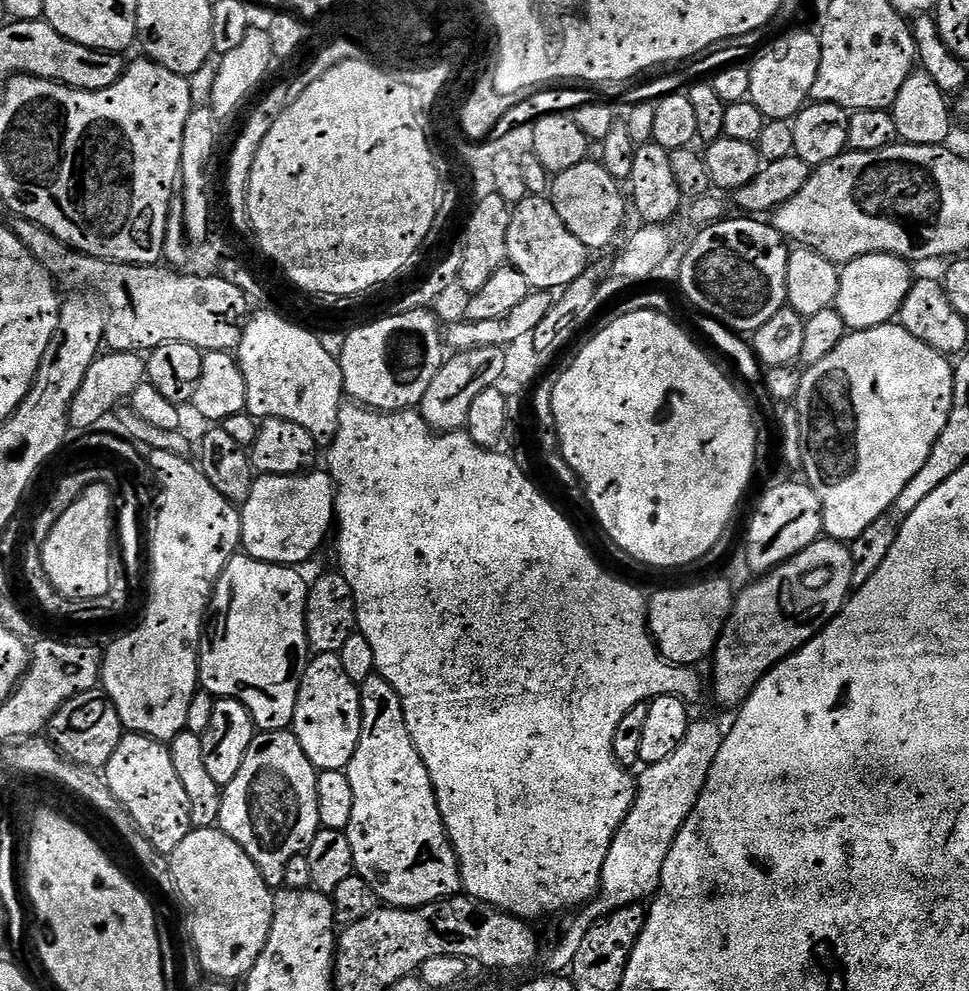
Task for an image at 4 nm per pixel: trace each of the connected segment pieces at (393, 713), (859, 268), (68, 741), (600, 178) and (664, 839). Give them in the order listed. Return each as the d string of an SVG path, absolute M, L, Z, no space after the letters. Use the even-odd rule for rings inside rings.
M379 674L366 677L358 687L360 690L360 741L356 747L354 758L349 762L346 769L350 778L350 790L354 790L354 814L350 814L350 826L346 831L350 838L350 850L354 854L355 875L361 876L385 905L394 908L421 908L423 904L433 904L436 900L447 900L448 897L457 895L462 888L460 882L460 859L456 857L452 840L448 837L448 831L436 801L436 791L432 785L430 774L426 770L426 766L422 762L422 758L408 733L408 727L404 721L404 711L400 708L400 699L390 686L390 682L386 682L383 676ZM376 704L384 704L384 709L377 716L375 712Z
M885 252L866 254L843 265L834 307L842 314L845 329L864 332L867 328L893 323L899 317L902 302L906 302L906 294L912 289L912 268L909 261Z
M103 690L83 692L70 698L56 711L50 725L50 740L59 749L60 755L95 770L107 766L114 750L118 750L118 742L125 735L126 729L118 718L118 710Z
M585 162L570 170L555 173L550 199L558 210L558 218L574 235L583 237L589 250L604 248L620 232L624 224L624 196L619 181L610 175L603 163Z
M695 719L689 723L686 738L669 758L645 765L640 770L642 772L639 771L634 806L619 827L603 862L600 890L587 905L573 915L575 917L557 948L549 952L545 968L549 975L563 975L571 969L574 957L594 922L600 921L606 914L612 914L614 910L622 909L623 906L645 901L659 888L666 856L704 789L710 766L714 764L721 749L723 733L723 729L716 723Z

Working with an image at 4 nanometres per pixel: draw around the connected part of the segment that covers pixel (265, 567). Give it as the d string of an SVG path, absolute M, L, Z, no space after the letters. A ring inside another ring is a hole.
M237 552L223 568L212 589L212 602L206 617L206 631L200 646L199 687L213 698L237 700L250 710L261 732L291 729L298 702L300 680L310 659L304 611L309 585L299 569L282 564L264 563L245 552Z

